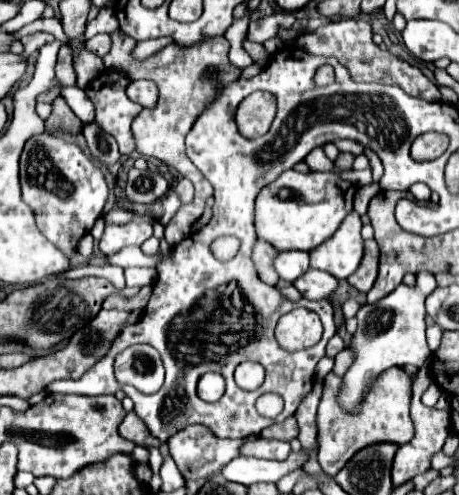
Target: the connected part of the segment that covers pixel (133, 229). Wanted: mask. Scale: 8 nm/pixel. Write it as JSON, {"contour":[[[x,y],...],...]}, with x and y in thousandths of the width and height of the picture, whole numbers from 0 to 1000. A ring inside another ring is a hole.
{"contour":[[[277,400],[255,406],[253,422],[281,422],[290,430],[290,446],[277,455],[229,455],[229,471],[220,479],[216,503],[237,519],[281,495],[307,495],[333,475],[331,448],[336,438],[296,426],[285,406]]]}

